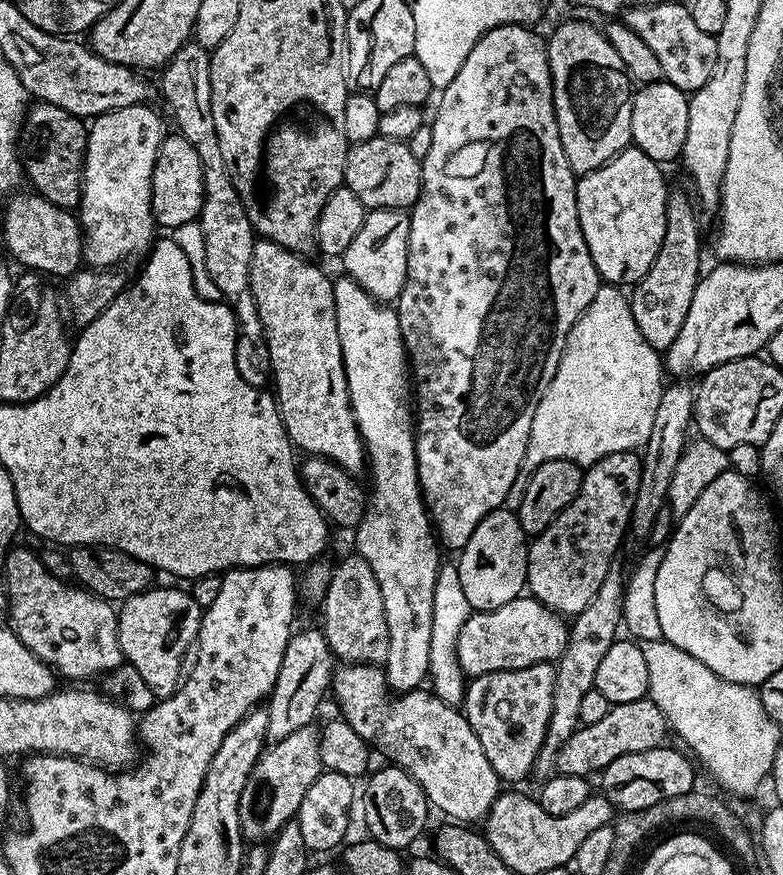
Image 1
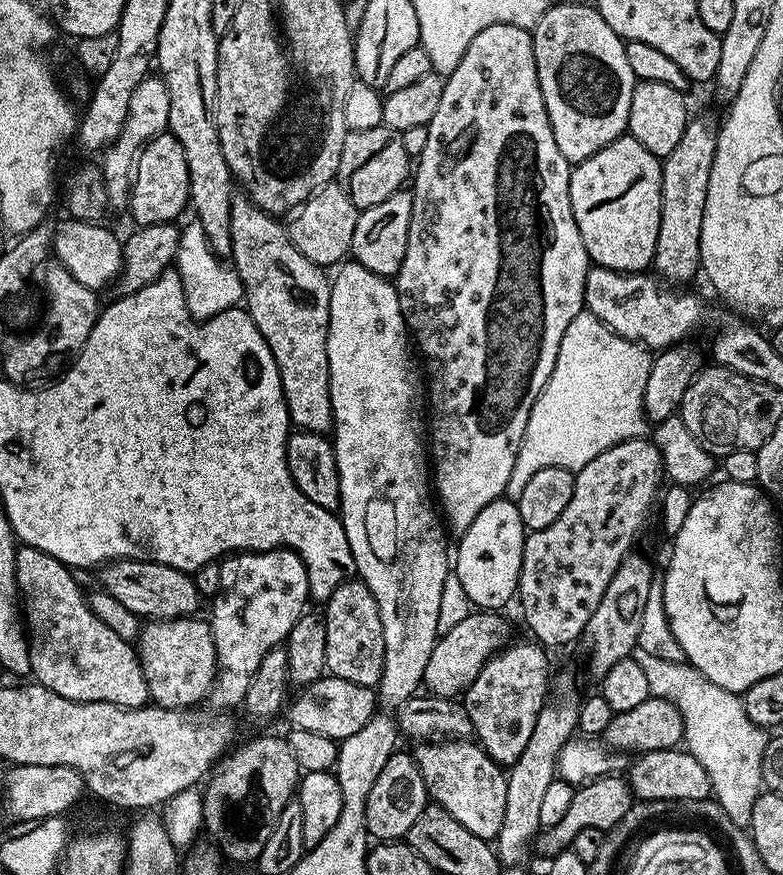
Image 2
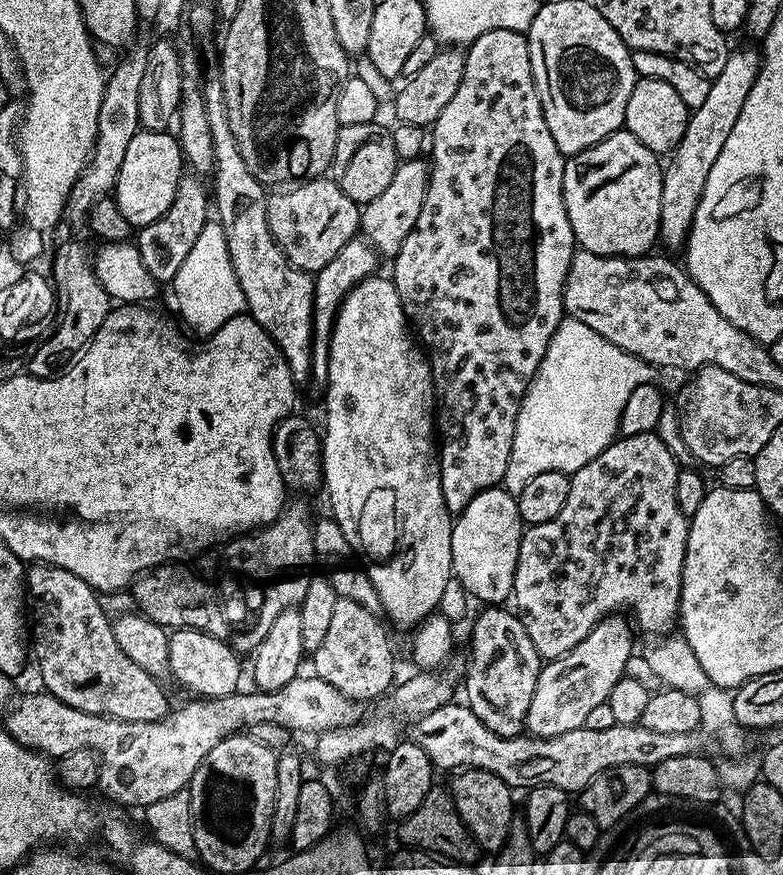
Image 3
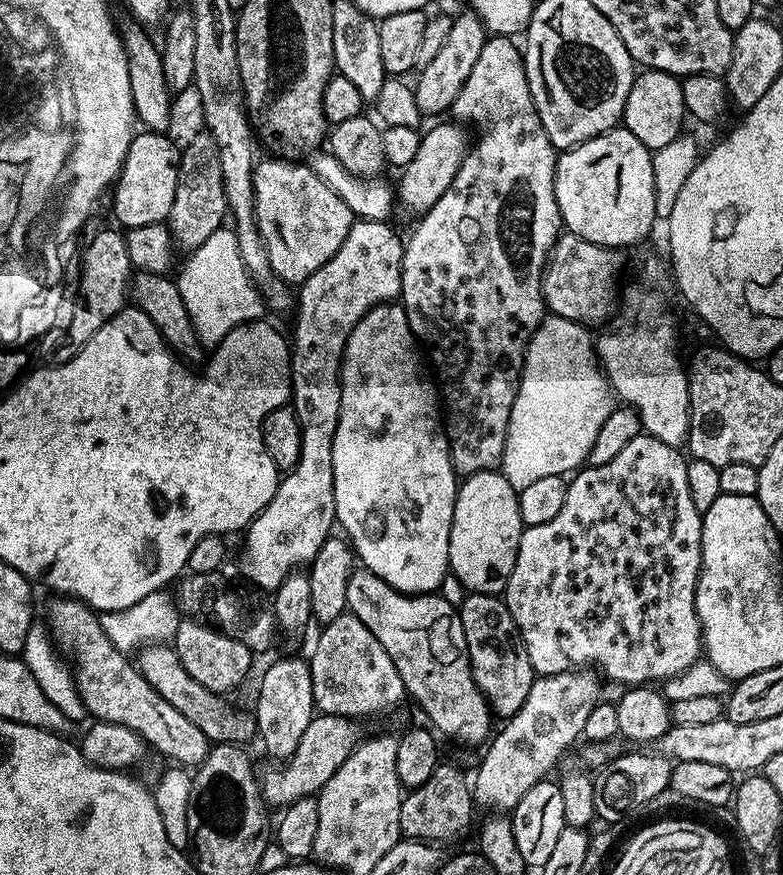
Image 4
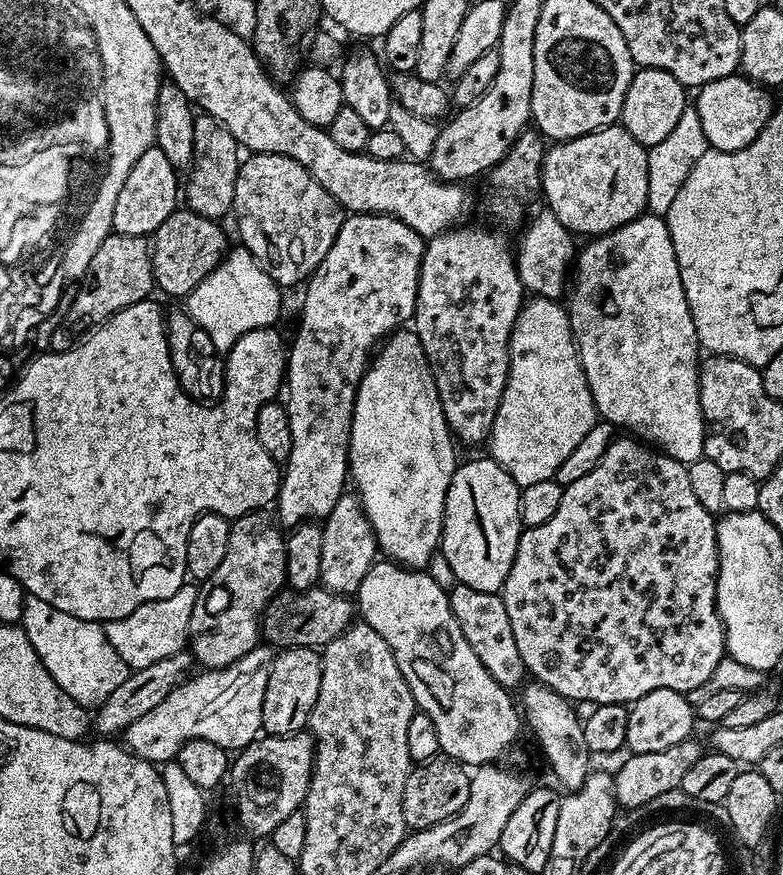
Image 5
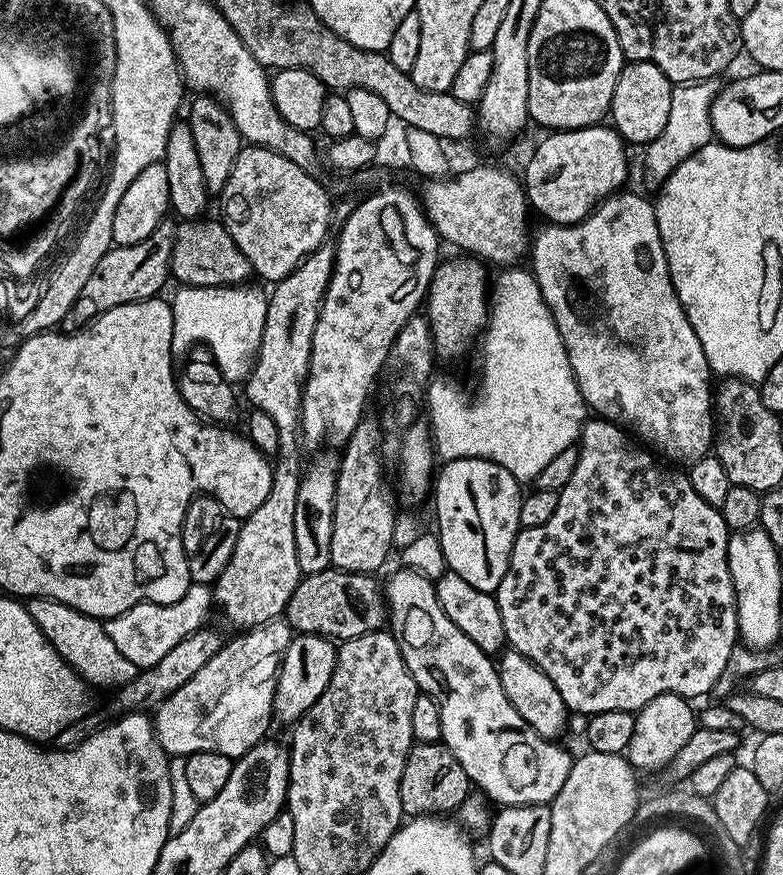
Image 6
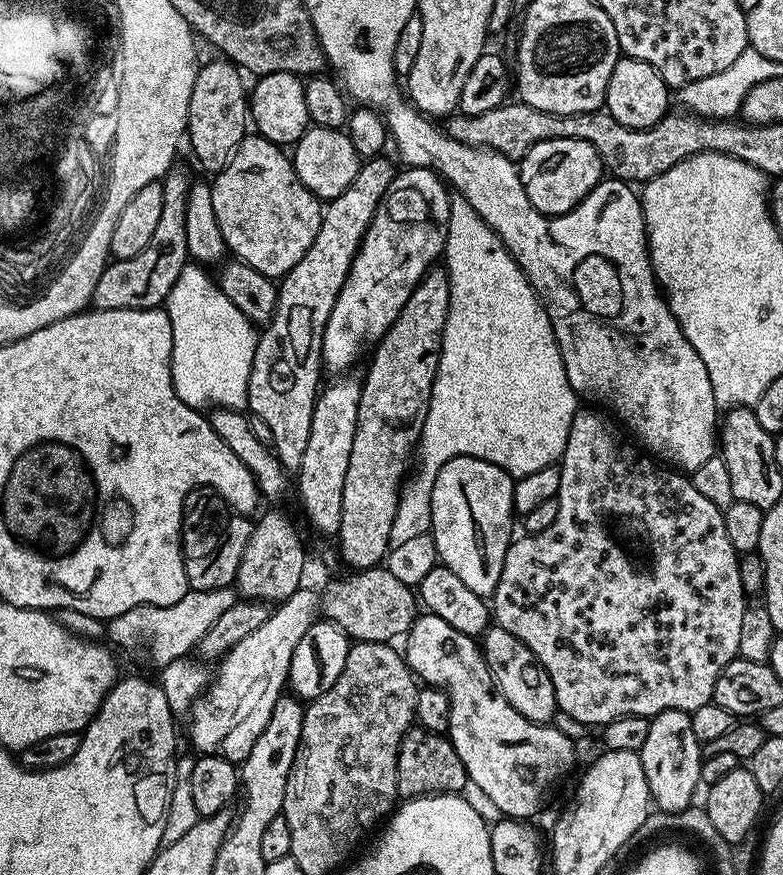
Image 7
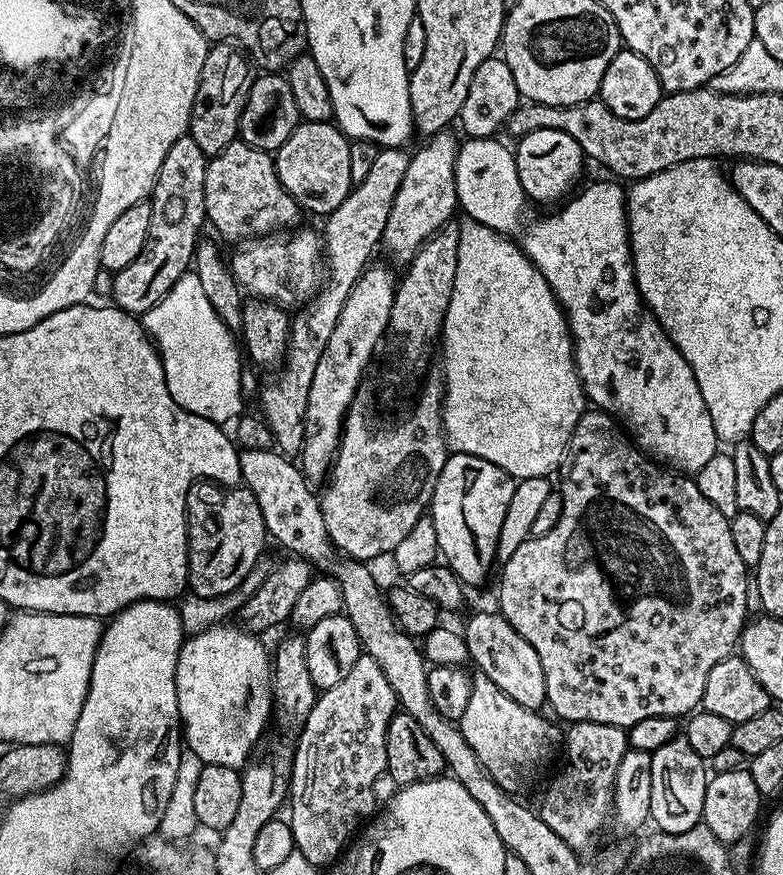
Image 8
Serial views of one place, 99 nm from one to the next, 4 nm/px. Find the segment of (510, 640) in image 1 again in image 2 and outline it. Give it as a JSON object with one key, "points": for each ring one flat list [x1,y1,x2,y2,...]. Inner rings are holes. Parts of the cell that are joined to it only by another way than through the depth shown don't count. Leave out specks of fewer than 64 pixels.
{"points":[[473,610,458,626,443,632,430,654,430,662,426,662,423,687,431,695,456,698,467,692,474,678,482,674,482,666,509,643,508,624,500,615,496,610]]}

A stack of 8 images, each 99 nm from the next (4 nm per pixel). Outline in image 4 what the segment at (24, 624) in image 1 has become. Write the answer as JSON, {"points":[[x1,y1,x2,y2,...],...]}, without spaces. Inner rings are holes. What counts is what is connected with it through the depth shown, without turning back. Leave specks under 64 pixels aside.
{"points":[[71,598,53,600,56,601,48,608,46,627,55,647,67,657,74,669,76,688,87,715,97,721,105,720,134,730,147,745,152,747,153,744,162,755,169,756,170,761,185,769,199,768,210,751,206,734,156,693,150,682,140,675,137,665,115,648,102,630,100,617,93,609]]}

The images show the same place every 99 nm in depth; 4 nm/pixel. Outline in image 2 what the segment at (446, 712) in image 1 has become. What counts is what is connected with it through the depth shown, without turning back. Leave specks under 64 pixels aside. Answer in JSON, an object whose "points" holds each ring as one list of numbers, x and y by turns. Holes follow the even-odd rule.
{"points":[[448,738,443,742,420,742,415,745,415,748,414,759,418,767,420,767,422,782,426,786,429,797,431,797,435,803,442,805,455,820,462,822,462,826,466,826,466,830,470,830,470,834,478,834,478,838,489,842,495,841,498,830,502,830,502,817,506,814,506,786,508,785,508,777,502,771,501,765,491,760,489,756,485,754,484,749,480,747,479,743,473,742,468,738]]}

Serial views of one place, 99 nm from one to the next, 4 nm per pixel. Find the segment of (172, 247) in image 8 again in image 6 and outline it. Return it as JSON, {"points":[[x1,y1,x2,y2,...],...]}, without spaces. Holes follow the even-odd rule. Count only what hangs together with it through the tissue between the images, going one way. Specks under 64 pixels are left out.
{"points":[[165,222,157,226,154,234,137,244,127,246,113,246,94,266,94,274,86,286,82,286,82,294,74,302,68,312,67,323,72,326,88,326,95,321,97,316,104,312,114,310,114,306,134,304,139,300,151,300,159,297,164,288,164,283,169,282,172,247,175,245,177,225]]}

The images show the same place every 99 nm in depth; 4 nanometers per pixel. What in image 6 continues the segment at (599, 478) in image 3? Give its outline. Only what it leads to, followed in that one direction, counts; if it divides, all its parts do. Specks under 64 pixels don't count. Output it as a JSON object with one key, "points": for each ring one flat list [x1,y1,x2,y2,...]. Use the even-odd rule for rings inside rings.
{"points":[[585,419,578,441,578,462,574,466,574,474,570,474,570,482,566,482,566,486,559,491,558,510,554,510,550,522,537,528,521,528,517,532,508,569,494,593,502,614,502,630,507,647,534,662,534,666,538,666,546,678,550,678,569,713,581,712,584,718,602,714,606,710,626,710,635,714,661,694,685,698,708,696,720,676,728,671,728,659,738,644,740,631,736,617,736,591,728,565,730,530,719,507,707,504,700,498,683,471,675,472,672,468,655,464,652,461,653,453,639,443,631,444,624,432,627,431,621,425,610,420]]}

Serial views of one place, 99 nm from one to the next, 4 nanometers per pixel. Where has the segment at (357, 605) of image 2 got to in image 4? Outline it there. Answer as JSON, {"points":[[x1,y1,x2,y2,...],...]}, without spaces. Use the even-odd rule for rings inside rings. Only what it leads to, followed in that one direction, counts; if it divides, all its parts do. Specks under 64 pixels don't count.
{"points":[[345,610,341,616,319,629,316,649,310,655,314,704,325,716,361,718,375,712,388,712,400,699,405,699,404,683,390,662,390,654,370,634,368,627]]}

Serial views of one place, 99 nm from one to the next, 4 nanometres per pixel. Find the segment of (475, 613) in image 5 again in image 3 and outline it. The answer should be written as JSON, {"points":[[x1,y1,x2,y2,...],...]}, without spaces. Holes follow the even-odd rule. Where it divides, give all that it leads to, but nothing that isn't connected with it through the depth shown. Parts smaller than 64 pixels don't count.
{"points":[[484,606,479,610,480,613,476,616,476,621,472,624,472,657,468,660,468,673,464,676,464,688,462,684,462,692,465,692,466,703,470,710,474,710,474,714,478,714,478,718,482,718,482,722,490,730,494,730,499,736,514,736,517,735,525,727,524,719,530,708,530,698,534,698,534,686,538,686,538,674,542,667,542,661,538,650,534,650,534,642,530,642,530,634,526,634,526,630,522,626,519,616,515,611,509,610,504,606]]}

